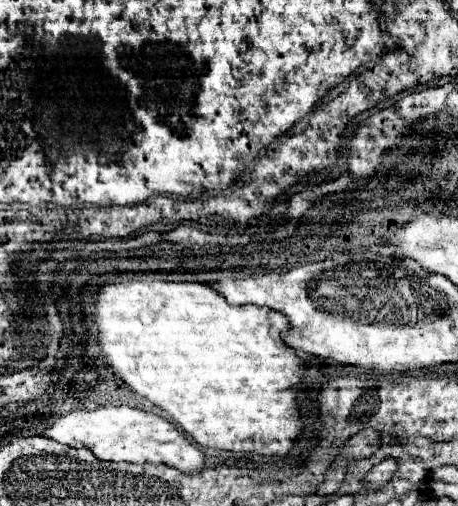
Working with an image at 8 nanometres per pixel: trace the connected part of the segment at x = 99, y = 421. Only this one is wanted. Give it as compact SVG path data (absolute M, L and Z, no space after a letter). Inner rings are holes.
M99 406L97 410L75 410L71 414L57 416L53 424L43 430L43 436L57 438L61 444L71 448L89 448L101 460L123 460L135 464L165 462L185 474L193 474L205 466L203 452L195 444L187 442L187 438L171 422L129 406Z

